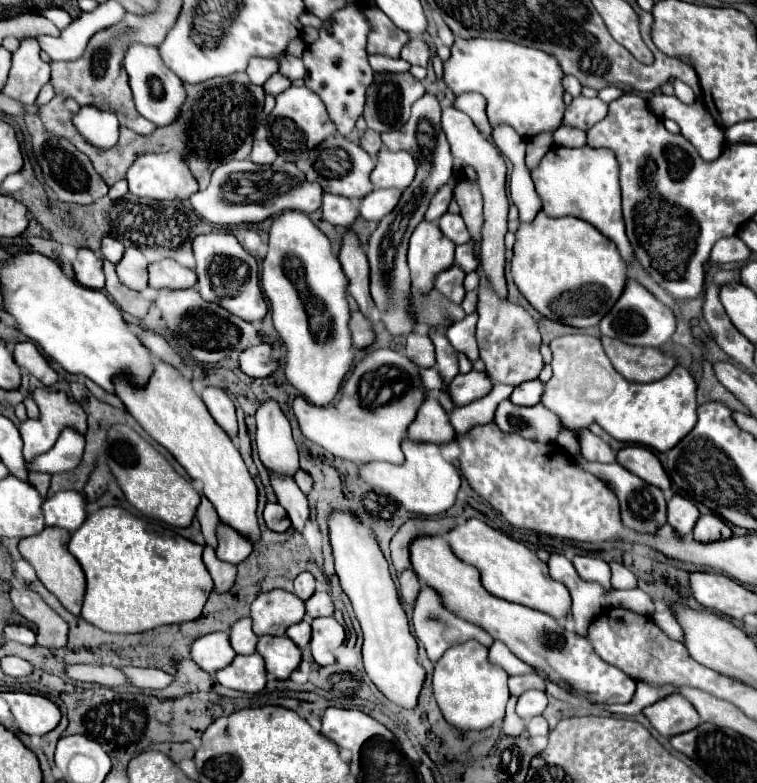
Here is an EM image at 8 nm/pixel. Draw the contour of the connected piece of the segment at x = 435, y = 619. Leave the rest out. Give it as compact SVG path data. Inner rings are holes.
M422 584L422 590L420 590L418 598L416 598L414 614L412 614L412 622L414 622L416 638L424 644L430 662L436 662L436 660L438 660L438 658L440 658L452 644L460 644L460 642L466 642L466 640L470 640L470 638L478 640L478 642L484 644L484 646L490 646L490 644L492 644L492 636L490 636L486 630L482 630L480 626L470 624L470 622L458 618L456 614L452 614L452 612L446 608L446 604L442 602L440 594L438 594L434 588L426 586L426 584ZM450 630L456 630L458 634L448 634Z

